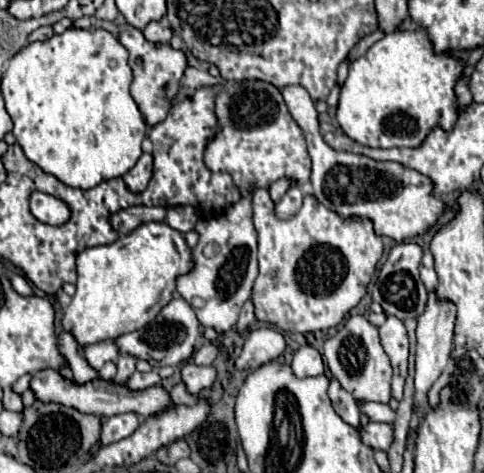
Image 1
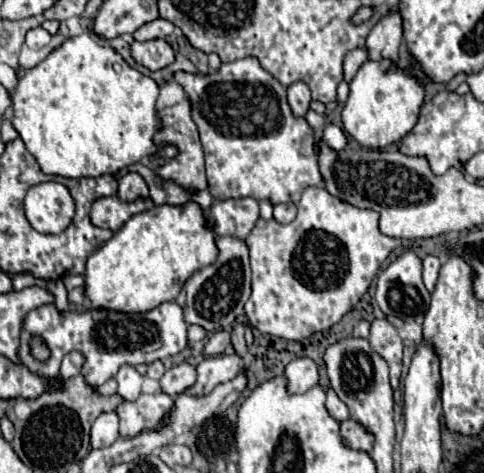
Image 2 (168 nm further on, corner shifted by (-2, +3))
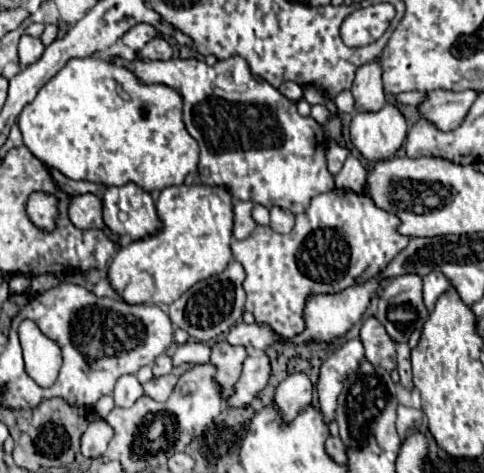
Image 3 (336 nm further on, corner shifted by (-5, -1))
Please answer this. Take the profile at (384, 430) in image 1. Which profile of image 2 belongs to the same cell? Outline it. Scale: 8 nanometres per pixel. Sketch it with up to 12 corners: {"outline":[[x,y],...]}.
{"outline":[[341,422],[339,434],[351,450],[369,452],[373,436],[353,424]]}

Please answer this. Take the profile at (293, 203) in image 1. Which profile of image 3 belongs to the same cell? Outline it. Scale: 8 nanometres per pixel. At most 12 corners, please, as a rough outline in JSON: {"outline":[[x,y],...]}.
{"outline":[[270,208],[270,228],[288,234],[294,214],[284,208]]}

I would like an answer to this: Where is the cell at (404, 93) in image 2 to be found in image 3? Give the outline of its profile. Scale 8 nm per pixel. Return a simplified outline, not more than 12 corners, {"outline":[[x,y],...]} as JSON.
{"outline":[[398,106],[356,112],[350,140],[366,160],[396,156],[408,124]]}

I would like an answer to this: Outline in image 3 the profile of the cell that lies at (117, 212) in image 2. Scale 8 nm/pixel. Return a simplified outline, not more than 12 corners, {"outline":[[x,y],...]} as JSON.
{"outline":[[96,194],[74,196],[68,208],[78,228],[102,230],[110,240],[120,236],[104,228],[102,198]]}

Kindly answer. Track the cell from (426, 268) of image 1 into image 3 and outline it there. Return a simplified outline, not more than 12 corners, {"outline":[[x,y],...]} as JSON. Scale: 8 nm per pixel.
{"outline":[[442,272],[424,276],[424,304],[428,310],[450,280]]}

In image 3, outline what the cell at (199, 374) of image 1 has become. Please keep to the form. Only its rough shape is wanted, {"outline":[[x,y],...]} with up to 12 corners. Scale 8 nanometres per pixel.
{"outline":[[178,376],[152,378],[142,384],[146,396],[164,402]]}

